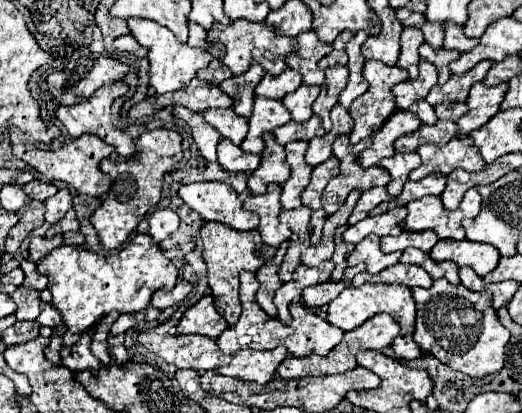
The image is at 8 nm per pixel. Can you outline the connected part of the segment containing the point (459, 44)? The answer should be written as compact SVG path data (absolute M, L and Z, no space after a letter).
M445 23L445 49L459 49L461 53L465 53L475 45L479 45L479 39L469 39L463 33L463 27L459 27L457 23Z

